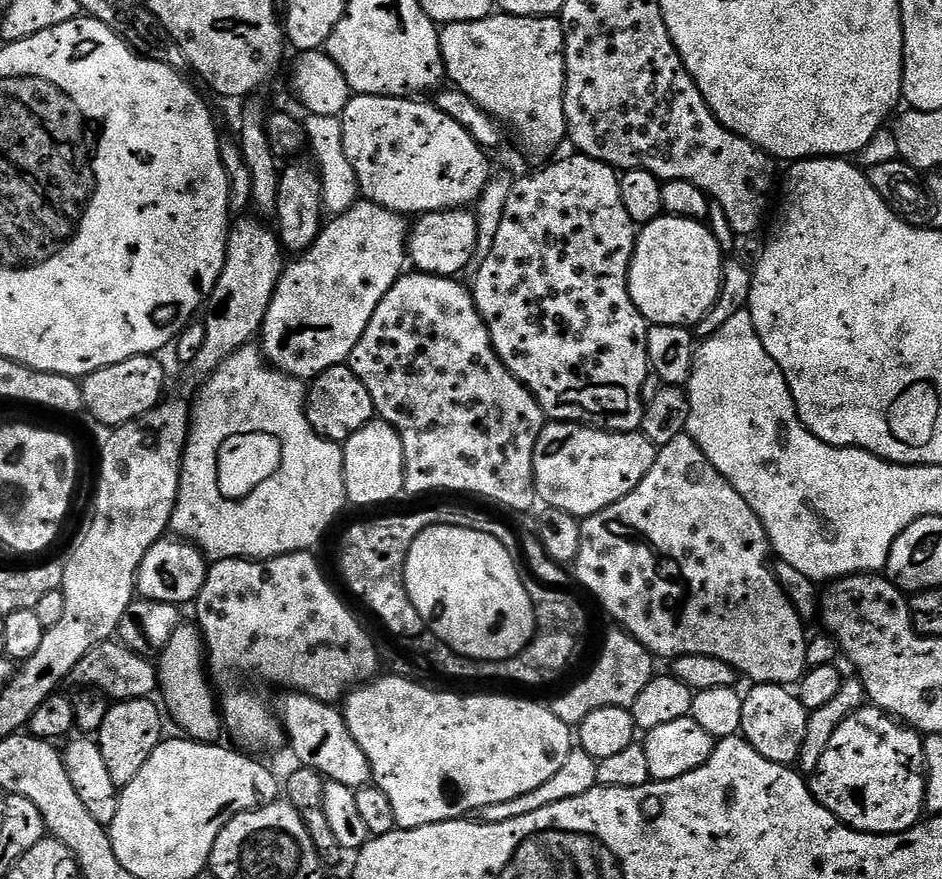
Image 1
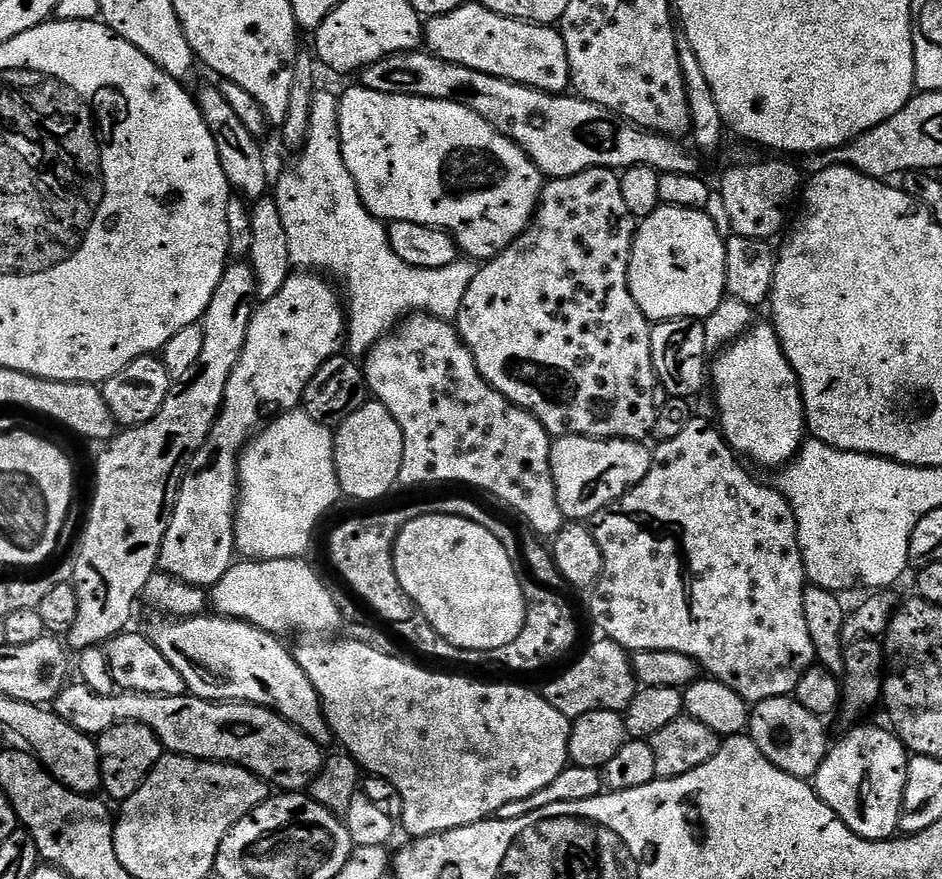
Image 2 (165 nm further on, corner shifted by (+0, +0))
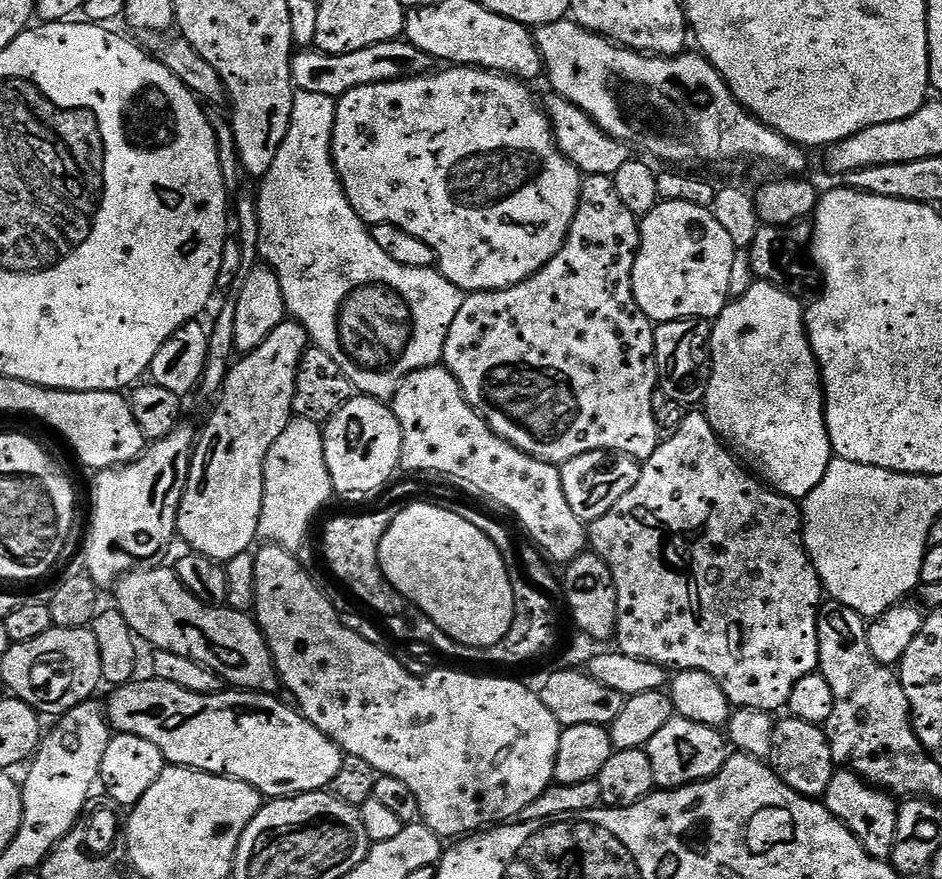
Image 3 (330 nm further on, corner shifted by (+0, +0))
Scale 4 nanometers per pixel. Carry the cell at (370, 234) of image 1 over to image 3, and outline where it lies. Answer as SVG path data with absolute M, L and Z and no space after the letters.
M285 319L274 330L270 338L262 342L252 352L245 352L240 361L233 363L228 376L221 386L216 409L208 416L204 432L199 433L196 451L192 453L192 465L188 471L188 481L180 499L180 513L176 515L176 530L179 539L188 543L193 552L201 552L211 560L227 562L238 554L249 551L252 543L258 540L262 498L264 497L264 463L270 454L270 446L278 442L278 434L294 418L292 403L296 393L298 366L305 350L310 346L308 331L295 320Z

